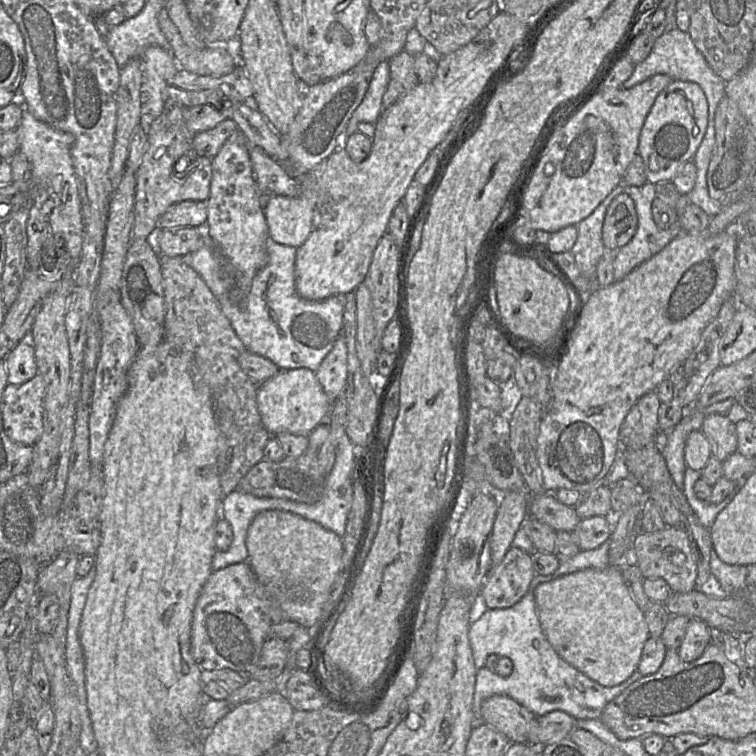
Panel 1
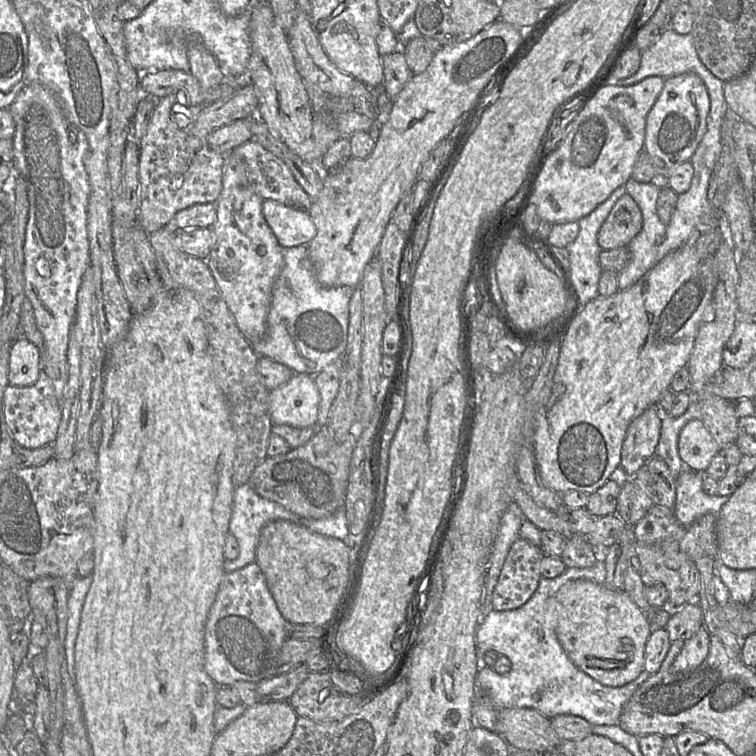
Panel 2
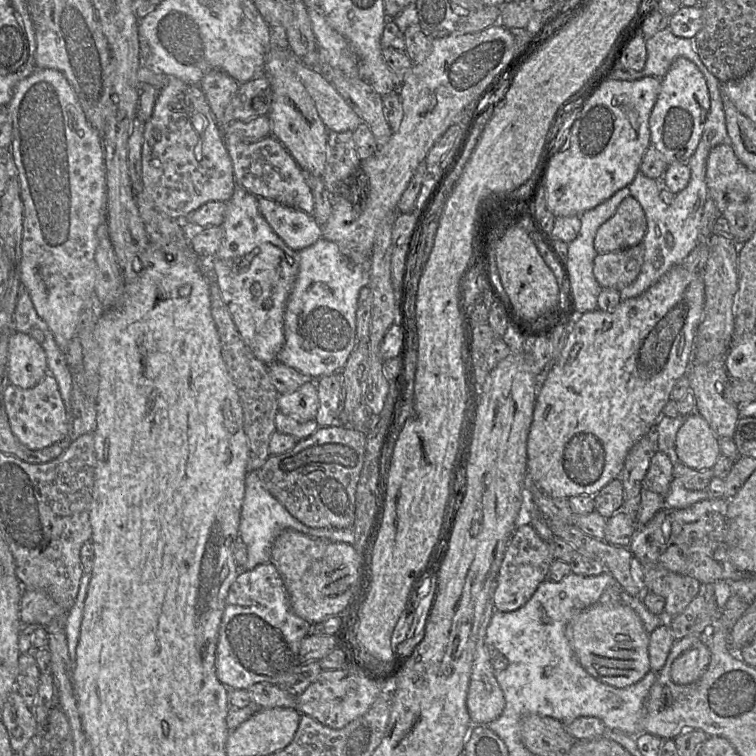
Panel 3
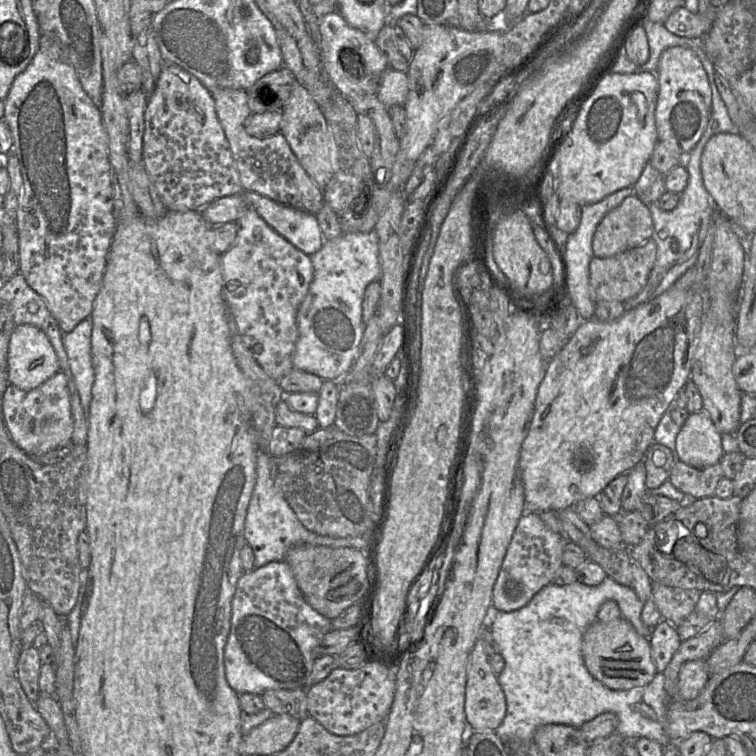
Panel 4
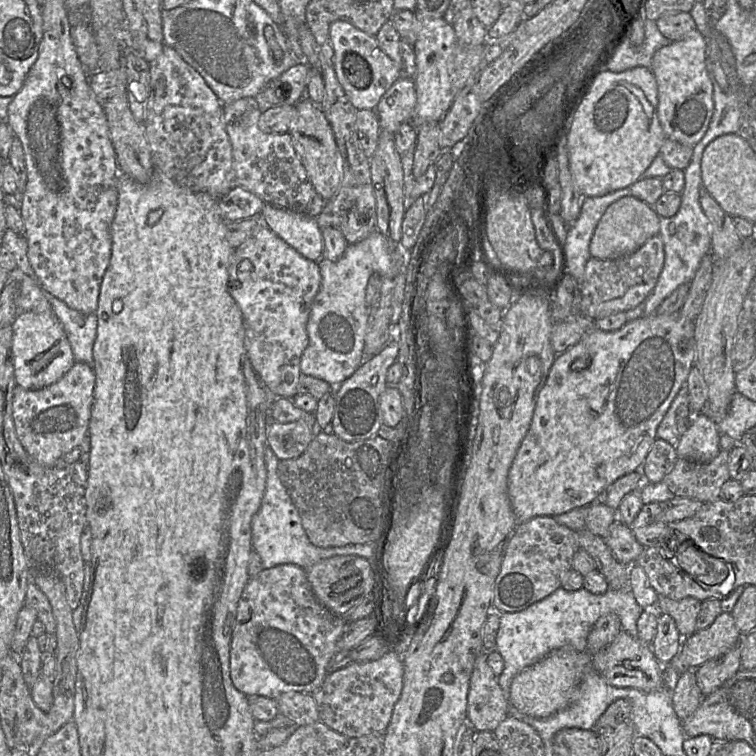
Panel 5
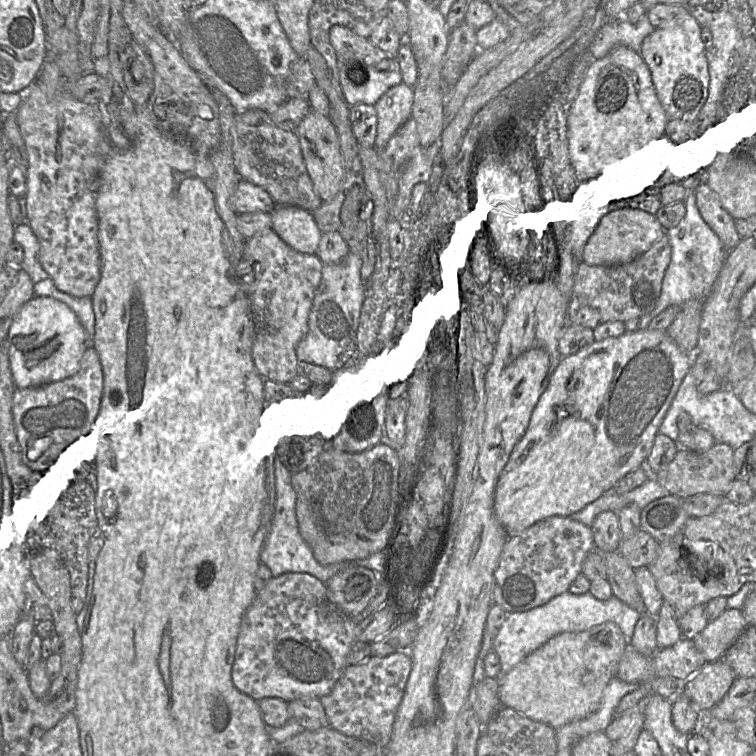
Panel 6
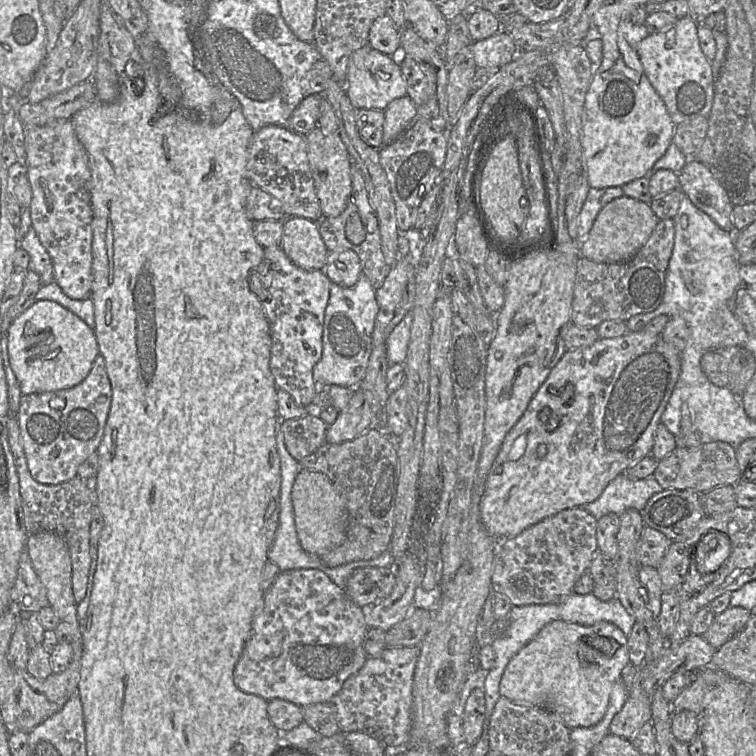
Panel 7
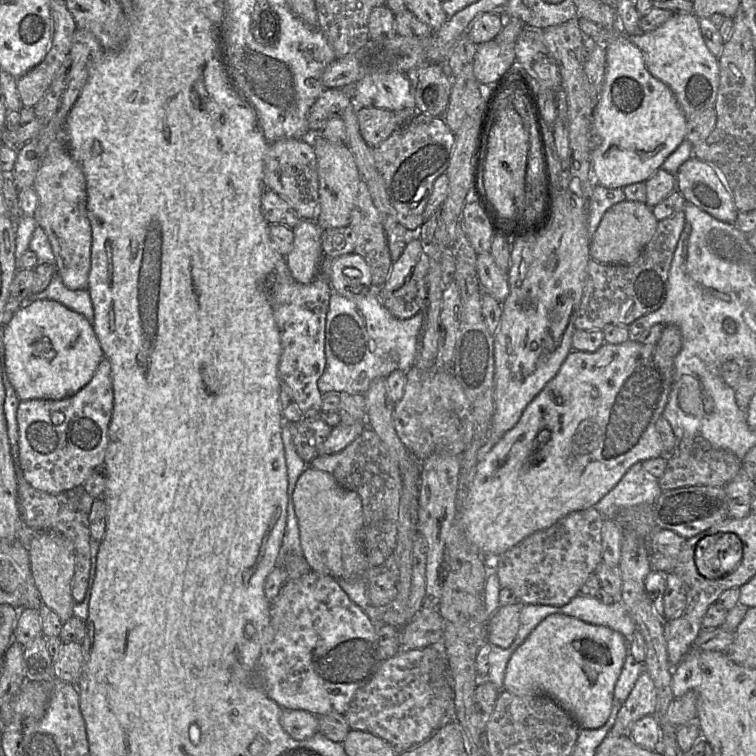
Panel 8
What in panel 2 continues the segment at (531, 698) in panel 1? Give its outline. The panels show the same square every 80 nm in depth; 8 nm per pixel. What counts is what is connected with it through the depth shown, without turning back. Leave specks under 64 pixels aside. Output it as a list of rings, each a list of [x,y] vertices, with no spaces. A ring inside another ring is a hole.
[[[605,551],[597,555],[596,563],[587,568],[566,567],[565,571],[555,578],[542,577],[538,587],[522,606],[511,610],[492,610],[478,626],[476,631],[478,672],[475,678],[475,687],[483,690],[489,696],[493,704],[481,704],[473,698],[472,715],[474,727],[483,727],[496,732],[495,727],[498,713],[503,708],[531,708],[537,710],[549,719],[560,715],[569,714],[582,717],[592,725],[618,725],[624,705],[633,695],[635,690],[647,680],[651,674],[643,670],[633,681],[620,686],[610,687],[601,684],[578,668],[567,656],[557,639],[555,628],[558,621],[557,603],[555,594],[568,581],[576,579],[589,579],[598,584],[604,584],[606,580]],[[487,650],[497,651],[507,657],[511,662],[511,670],[506,674],[498,674],[492,668],[485,665],[483,655]]]

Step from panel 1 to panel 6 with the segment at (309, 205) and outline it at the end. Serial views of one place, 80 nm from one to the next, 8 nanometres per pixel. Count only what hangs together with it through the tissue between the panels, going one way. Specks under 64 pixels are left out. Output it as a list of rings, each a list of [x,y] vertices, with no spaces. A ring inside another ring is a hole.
[[[277,206],[271,213],[273,230],[295,252],[316,255],[322,233],[313,214],[305,210]]]

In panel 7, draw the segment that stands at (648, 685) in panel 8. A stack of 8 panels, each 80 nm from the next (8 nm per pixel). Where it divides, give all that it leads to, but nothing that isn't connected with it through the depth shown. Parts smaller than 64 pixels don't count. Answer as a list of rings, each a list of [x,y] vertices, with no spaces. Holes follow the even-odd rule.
[[[627,697],[622,709],[613,717],[609,733],[627,740],[633,738],[636,732],[647,722],[651,721],[650,697]]]

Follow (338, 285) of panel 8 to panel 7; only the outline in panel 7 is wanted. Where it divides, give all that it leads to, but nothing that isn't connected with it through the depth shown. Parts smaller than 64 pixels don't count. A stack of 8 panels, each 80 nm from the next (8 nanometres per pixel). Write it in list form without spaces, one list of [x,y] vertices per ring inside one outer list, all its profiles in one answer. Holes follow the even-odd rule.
[[[350,249],[328,251],[323,272],[332,283],[350,288],[362,275],[361,261]]]

